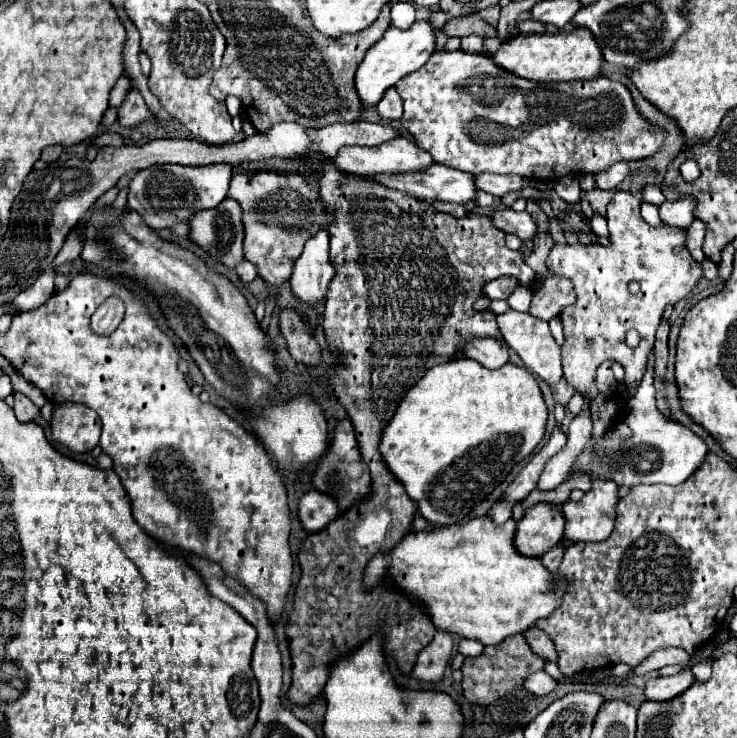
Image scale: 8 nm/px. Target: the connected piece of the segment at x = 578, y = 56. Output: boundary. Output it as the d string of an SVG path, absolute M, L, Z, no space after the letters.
M561 30L557 34L519 34L501 44L497 54L491 56L503 70L527 78L533 82L573 82L573 80L593 80L599 76L601 50L587 30Z

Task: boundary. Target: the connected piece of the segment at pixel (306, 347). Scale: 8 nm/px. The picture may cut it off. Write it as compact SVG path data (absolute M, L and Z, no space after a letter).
M295 310L281 312L281 332L287 342L287 350L297 362L309 366L317 366L321 362L321 350L311 328L305 328L303 318Z

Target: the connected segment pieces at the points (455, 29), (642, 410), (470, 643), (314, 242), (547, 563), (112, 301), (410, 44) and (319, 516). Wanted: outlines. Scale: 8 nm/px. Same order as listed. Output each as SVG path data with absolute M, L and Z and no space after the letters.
M473 14L473 16L447 20L443 34L445 36L459 36L459 38L465 38L469 34L477 34L481 38L491 38L491 36L497 34L497 30L493 26L489 26L487 22L483 22L477 14Z
M653 352L649 356L649 370L641 380L635 396L627 402L623 420L609 428L599 440L589 440L583 452L577 456L569 470L569 478L577 472L593 478L613 480L617 486L637 486L637 484L681 484L685 482L697 466L701 466L707 446L689 428L667 420L655 408L655 388L653 388Z
M461 640L459 642L459 652L463 654L463 656L479 656L481 652L483 652L483 644L479 642L479 640Z
M321 230L305 244L303 254L295 262L289 280L291 292L307 306L317 306L325 298L333 276L335 266L329 258L329 234Z
M555 546L555 548L551 548L549 552L545 552L539 560L541 560L541 564L551 572L551 570L557 570L557 566L561 564L563 552L565 552L565 548L563 548L563 546Z
M115 296L107 298L107 300L97 308L97 312L93 314L93 318L91 318L91 328L95 330L95 334L105 334L105 336L109 336L109 334L121 324L123 312L125 312L125 304L123 304L119 298L115 298Z
M429 20L415 22L407 30L393 30L393 26L389 26L383 38L367 50L363 62L355 72L355 90L361 98L361 104L365 108L375 108L377 102L383 98L383 94L389 88L393 88L403 76L419 70L429 60L433 50L435 50L435 36Z
M309 490L299 500L297 516L305 532L315 534L321 532L329 522L333 522L339 516L339 510L333 498L325 498L325 494L317 494L315 490Z

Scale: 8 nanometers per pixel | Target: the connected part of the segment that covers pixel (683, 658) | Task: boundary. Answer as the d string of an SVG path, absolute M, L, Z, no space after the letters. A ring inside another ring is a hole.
M665 648L665 650L657 650L655 654L649 654L649 658L645 658L641 664L637 664L635 668L631 668L631 674L643 676L649 672L655 672L663 666L671 666L671 664L683 664L691 660L689 654L685 654L685 650L673 650L673 648Z

